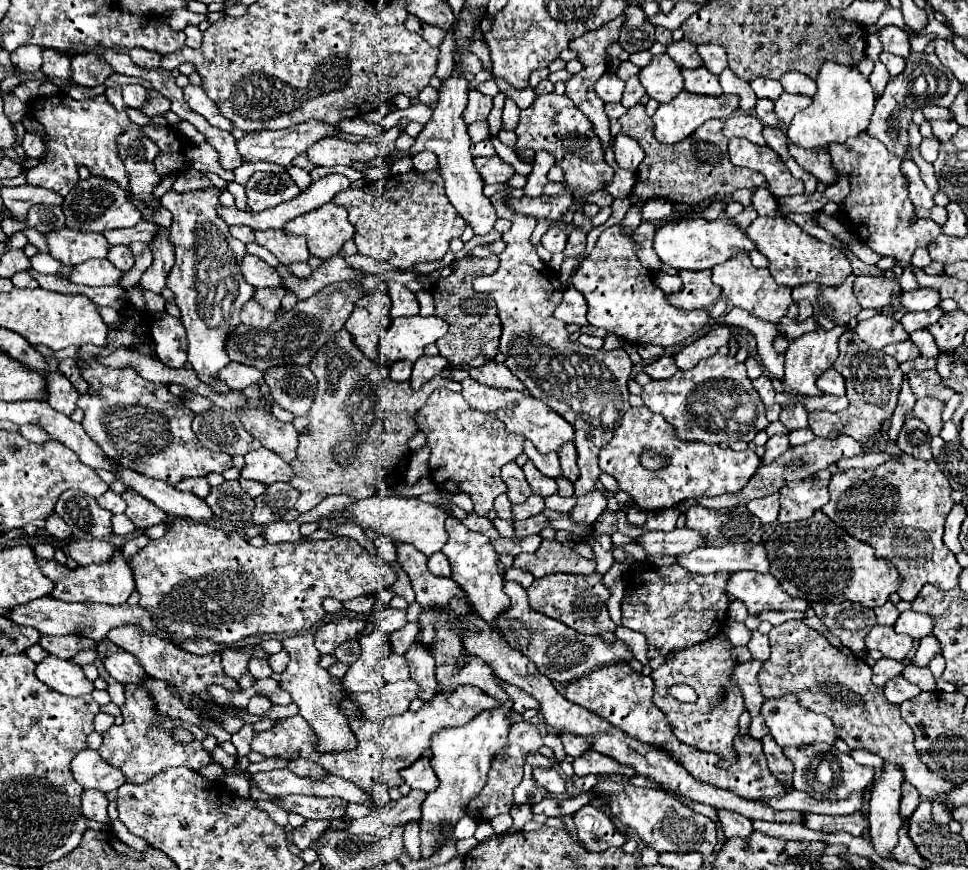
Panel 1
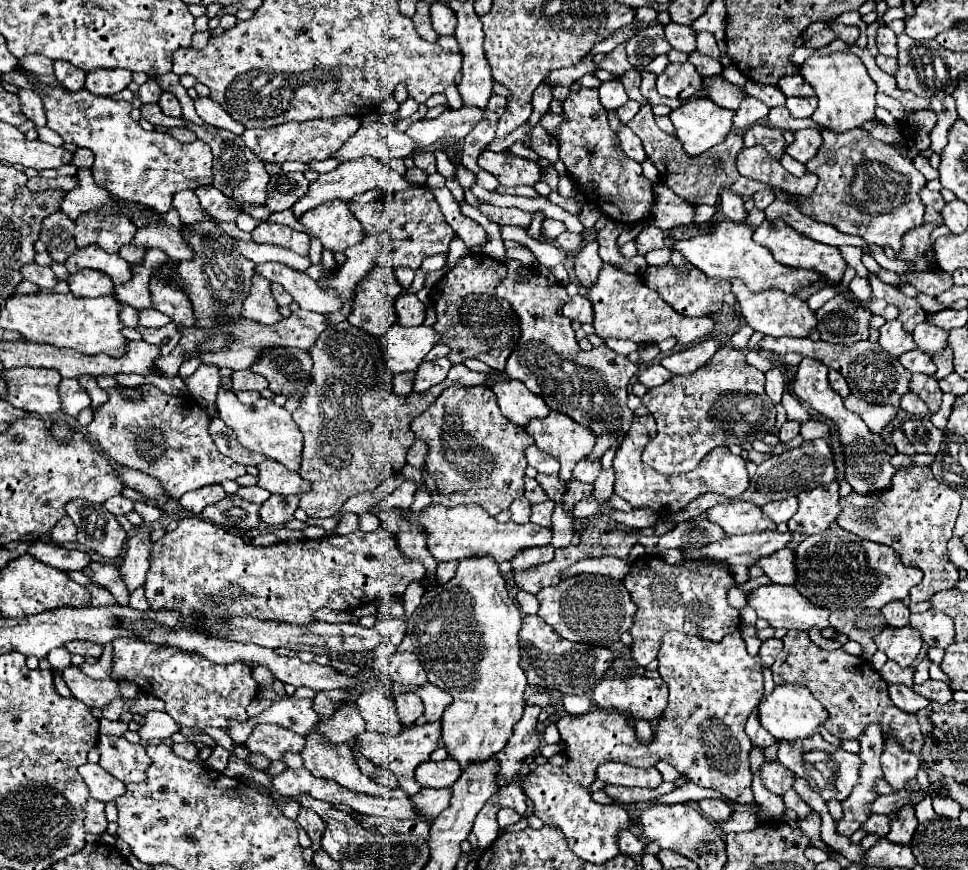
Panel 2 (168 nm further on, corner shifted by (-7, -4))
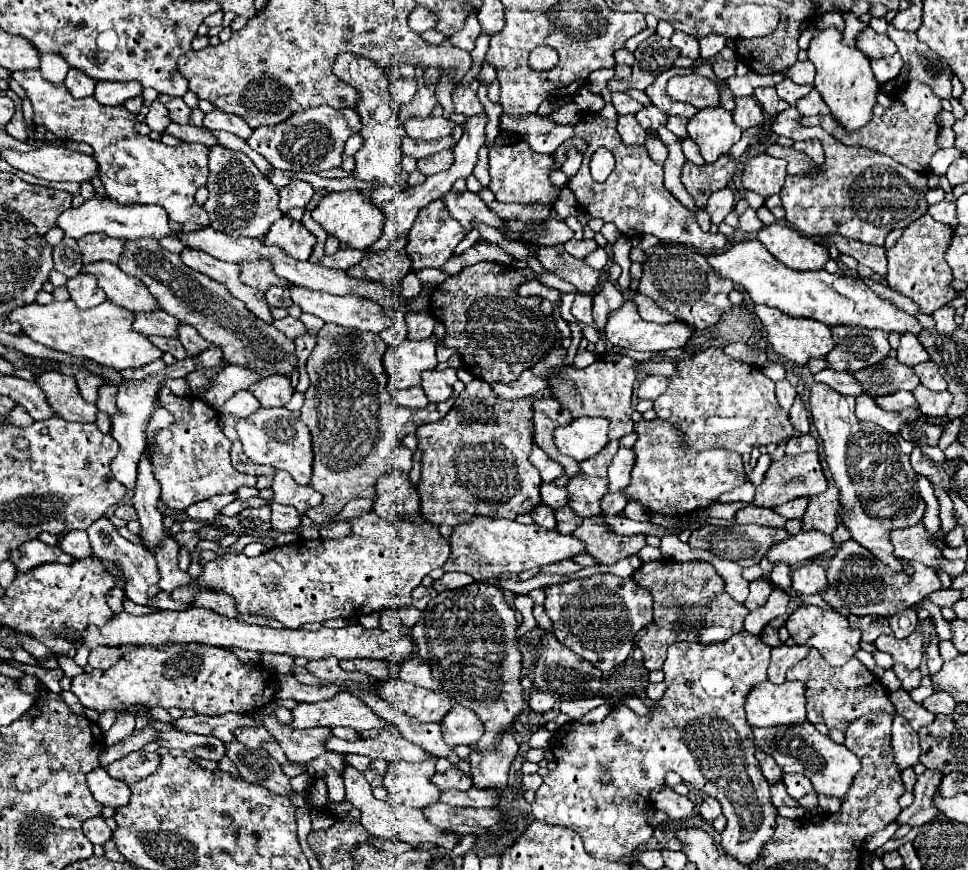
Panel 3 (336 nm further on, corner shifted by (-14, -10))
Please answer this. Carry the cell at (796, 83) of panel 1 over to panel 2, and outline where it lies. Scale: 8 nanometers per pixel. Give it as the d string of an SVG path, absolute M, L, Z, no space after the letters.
M793 74L793 76L783 76L779 80L779 88L783 90L785 96L815 96L815 90L809 86L809 82L801 76L801 74Z

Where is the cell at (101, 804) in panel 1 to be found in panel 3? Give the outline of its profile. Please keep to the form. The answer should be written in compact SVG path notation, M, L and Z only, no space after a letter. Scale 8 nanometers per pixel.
M102 816L86 820L82 828L84 828L86 838L88 838L92 844L100 844L100 846L104 846L104 844L112 838L112 830L106 826L106 822L104 822Z

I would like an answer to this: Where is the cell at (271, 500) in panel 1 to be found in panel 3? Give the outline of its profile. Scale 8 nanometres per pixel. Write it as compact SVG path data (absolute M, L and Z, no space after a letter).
M270 504L272 508L272 530L274 532L292 532L300 526L300 514L290 508L290 506L282 506L282 504Z

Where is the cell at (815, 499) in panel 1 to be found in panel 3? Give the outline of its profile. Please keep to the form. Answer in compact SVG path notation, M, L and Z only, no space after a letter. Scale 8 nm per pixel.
M828 486L826 492L810 498L808 508L806 508L806 516L802 518L802 530L818 530L818 532L826 532L832 534L838 526L836 516L838 516L838 488Z

